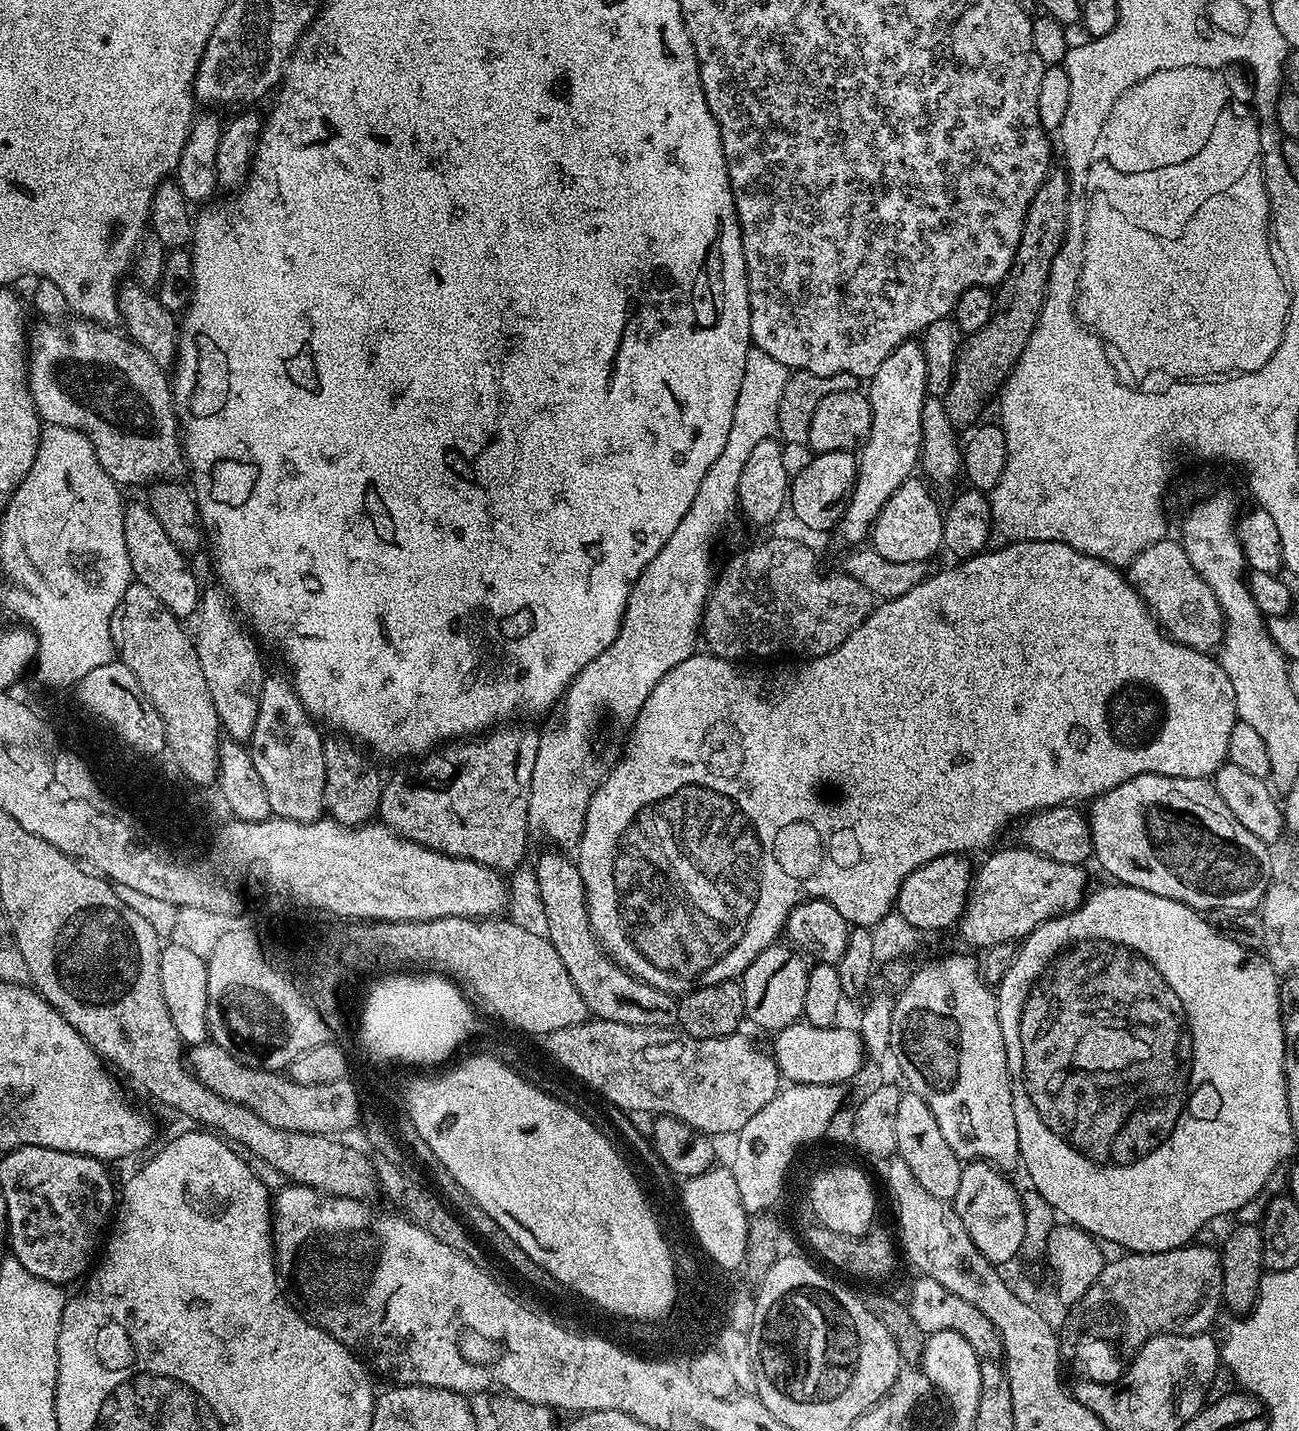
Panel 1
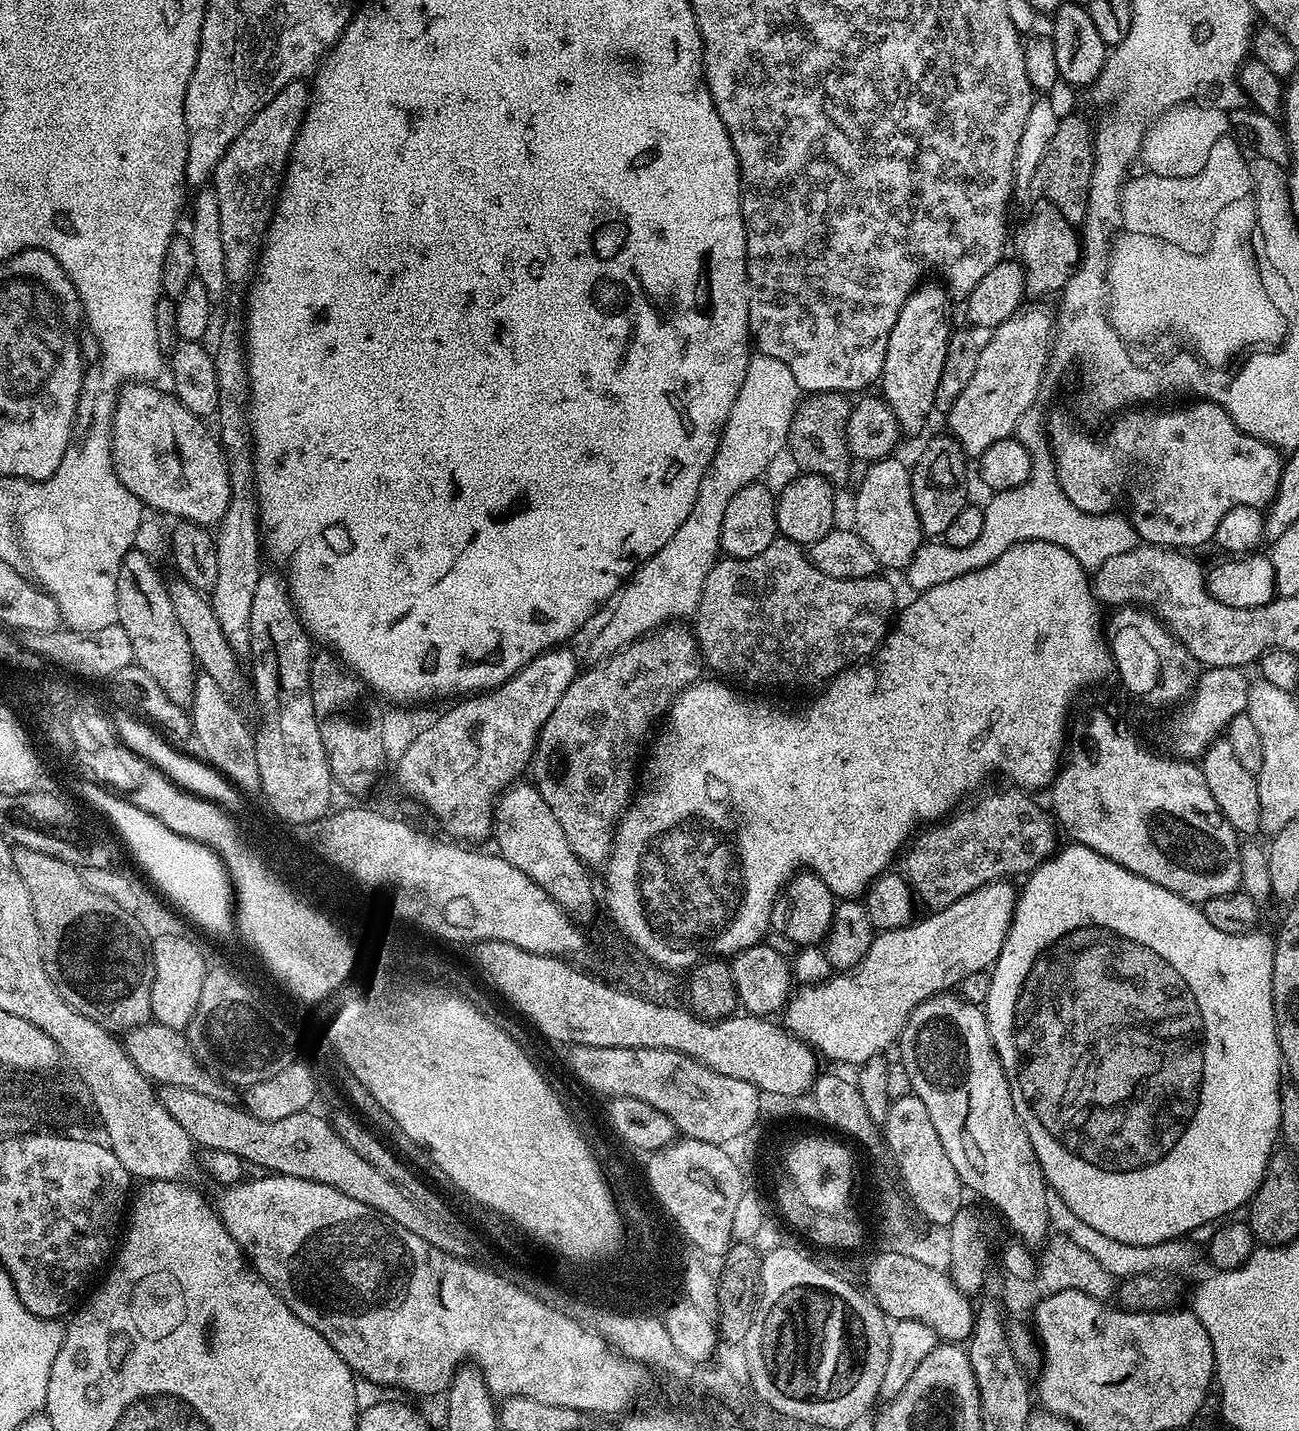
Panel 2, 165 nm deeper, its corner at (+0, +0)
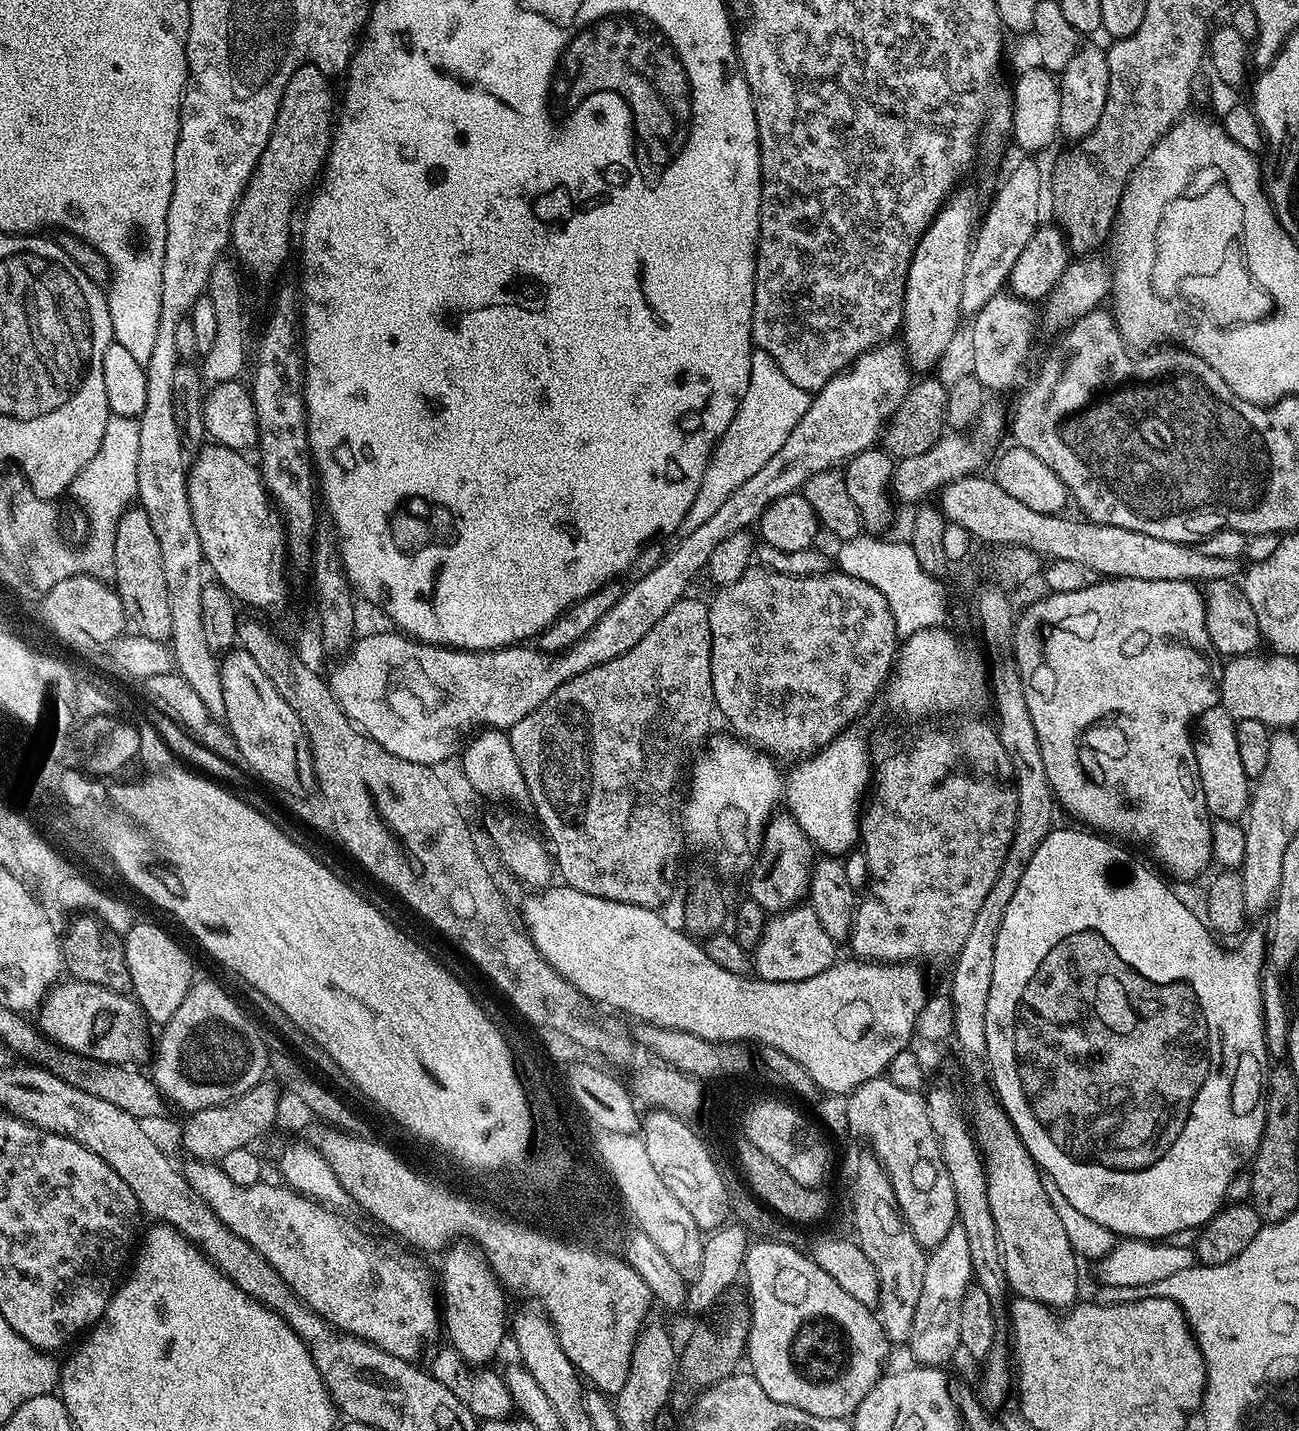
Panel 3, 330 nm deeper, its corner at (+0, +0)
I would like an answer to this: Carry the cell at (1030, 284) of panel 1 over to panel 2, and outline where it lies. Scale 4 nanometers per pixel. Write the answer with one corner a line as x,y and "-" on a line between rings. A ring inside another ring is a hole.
1039,207
1035,215
1032,216
1031,224
1025,228
1023,237
1015,237
1014,244
1018,247
1020,256
1018,255
1019,263
1024,265
1024,290
1029,297
1032,298
1048,298
1053,294
1059,293
1066,286
1066,282
1070,282
1070,278
1074,274
1074,270
1080,264
1080,257
1082,255
1082,236
1078,232
1072,236
1069,232
1067,224
1060,220
1060,216
1052,208

